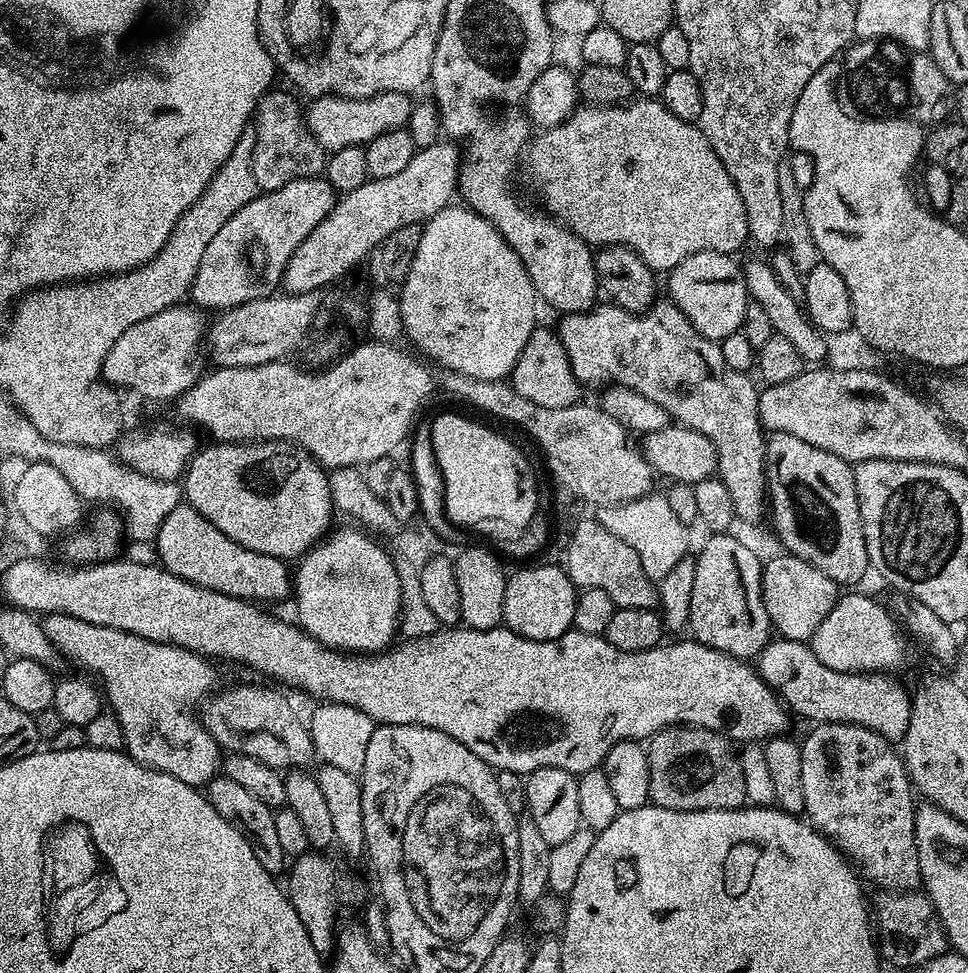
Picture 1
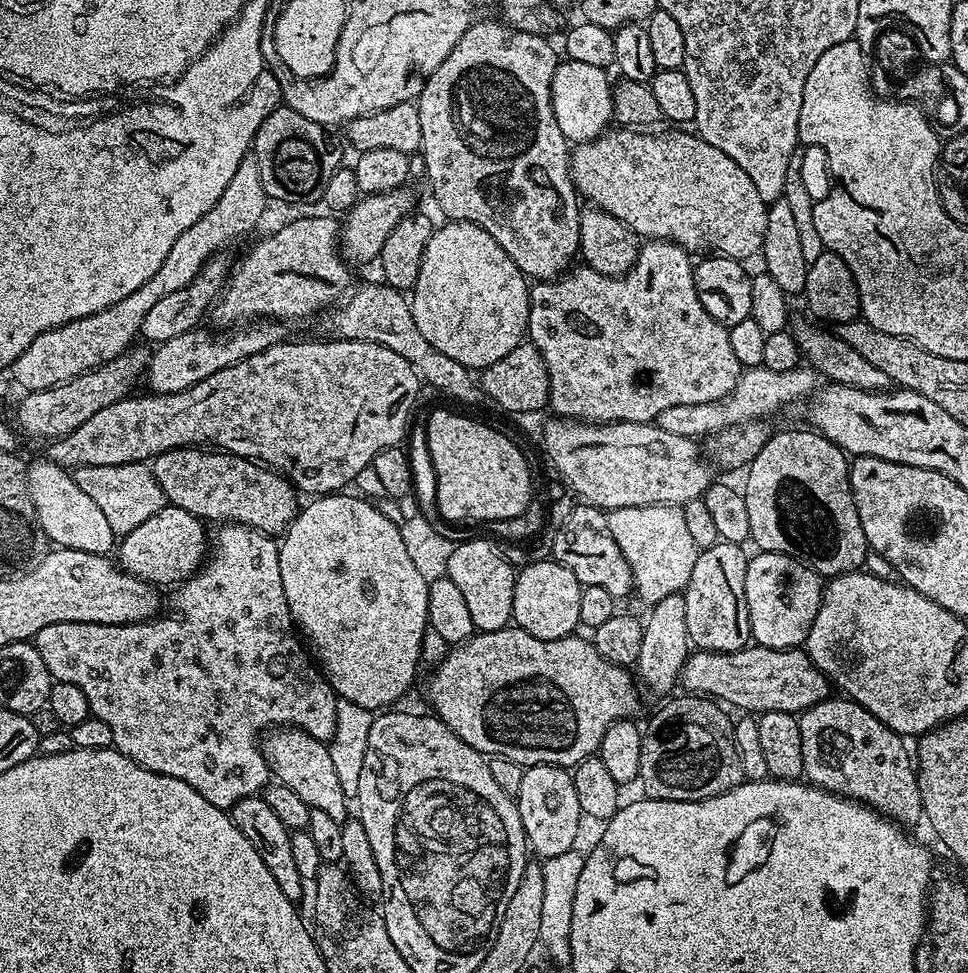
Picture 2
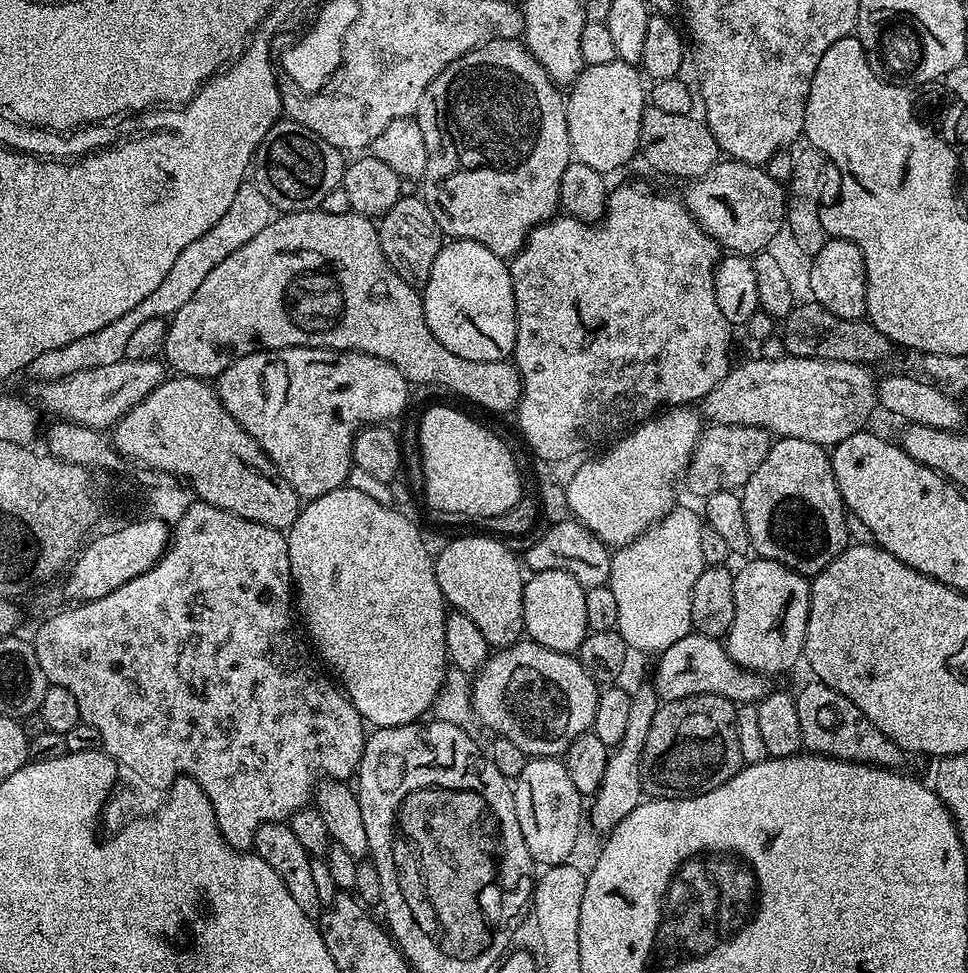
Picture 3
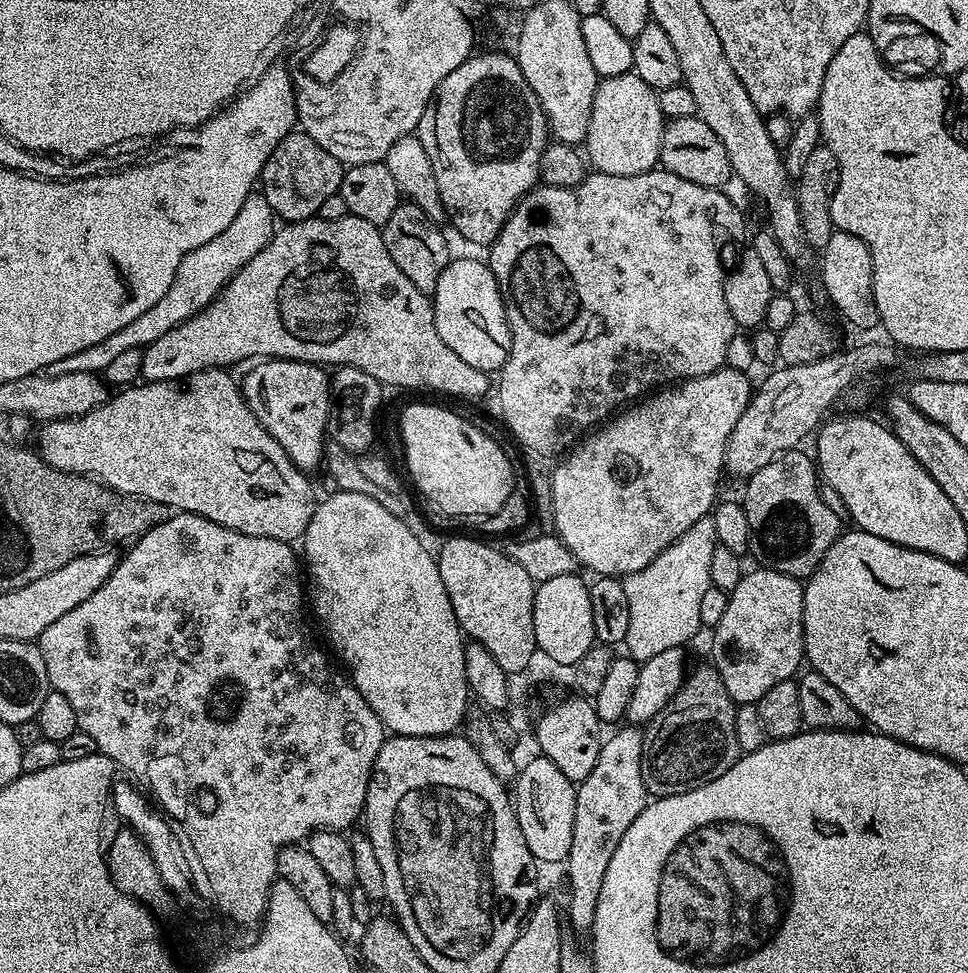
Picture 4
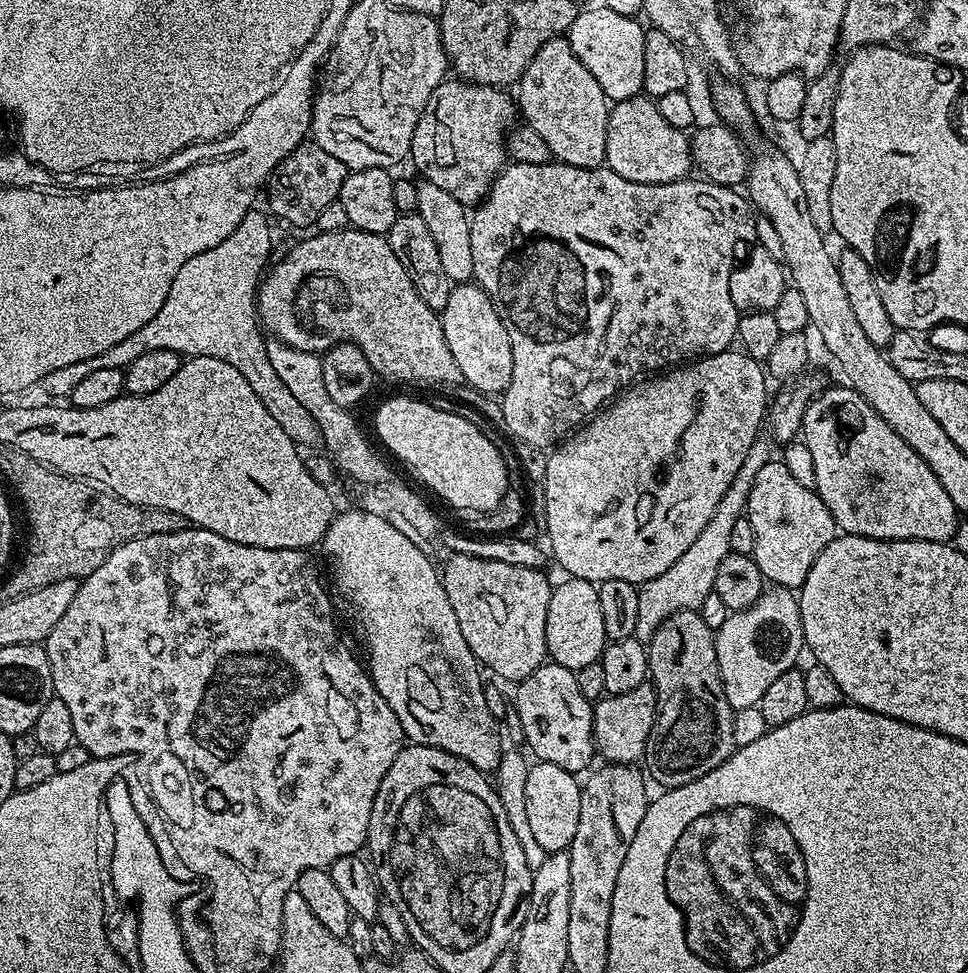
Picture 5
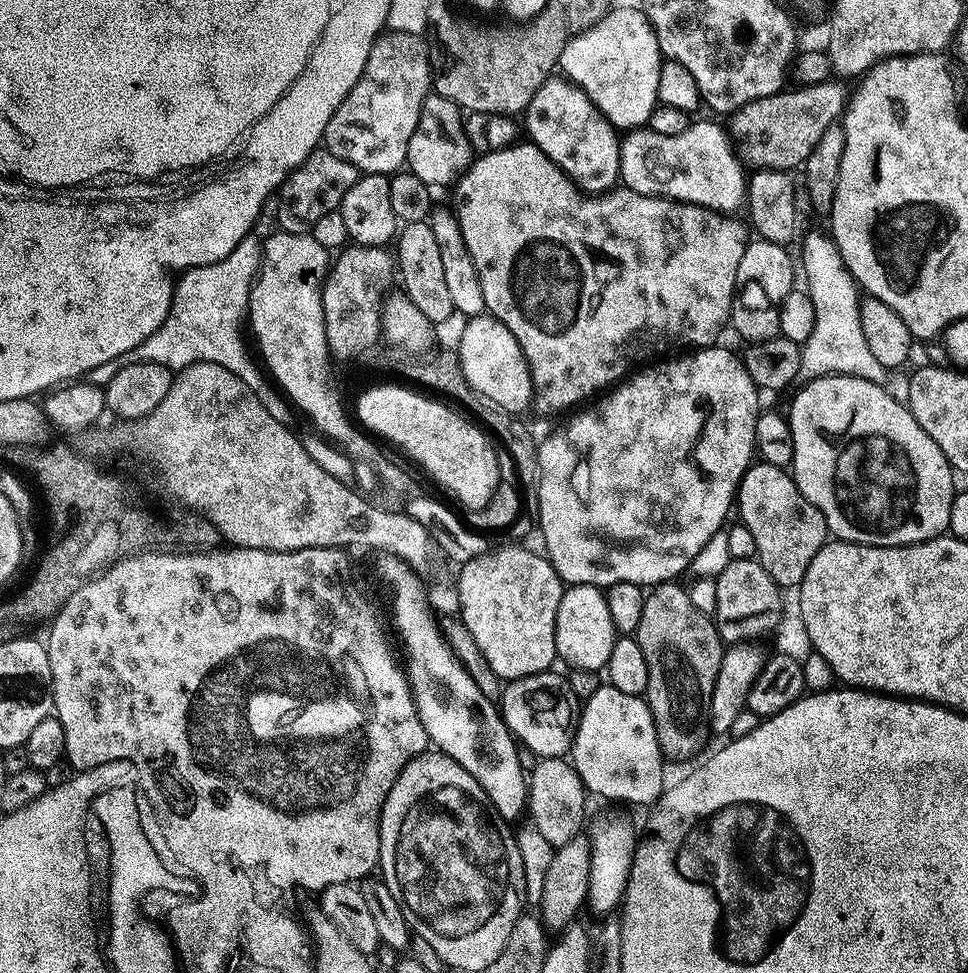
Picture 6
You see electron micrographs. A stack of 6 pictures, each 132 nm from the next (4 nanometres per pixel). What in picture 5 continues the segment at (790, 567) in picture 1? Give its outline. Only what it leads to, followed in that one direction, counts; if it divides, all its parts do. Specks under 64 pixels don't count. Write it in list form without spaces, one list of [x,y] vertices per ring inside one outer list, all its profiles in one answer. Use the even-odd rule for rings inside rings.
[[[769,587],[751,606],[741,612],[733,612],[722,622],[722,626],[715,629],[716,653],[718,654],[718,670],[722,678],[722,686],[726,694],[726,702],[735,709],[746,706],[757,706],[762,694],[779,676],[786,674],[786,670],[797,667],[796,659],[800,651],[805,651],[804,631],[800,617],[800,601],[789,589]]]

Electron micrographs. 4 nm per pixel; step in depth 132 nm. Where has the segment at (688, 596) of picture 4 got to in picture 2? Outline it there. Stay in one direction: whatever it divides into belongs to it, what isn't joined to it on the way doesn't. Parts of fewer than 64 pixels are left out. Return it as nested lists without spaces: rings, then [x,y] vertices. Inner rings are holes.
[[[674,504],[626,506],[607,515],[610,534],[633,571],[635,595],[651,606],[662,602],[662,598],[683,593],[701,549],[694,546],[694,537],[688,533],[682,507]]]

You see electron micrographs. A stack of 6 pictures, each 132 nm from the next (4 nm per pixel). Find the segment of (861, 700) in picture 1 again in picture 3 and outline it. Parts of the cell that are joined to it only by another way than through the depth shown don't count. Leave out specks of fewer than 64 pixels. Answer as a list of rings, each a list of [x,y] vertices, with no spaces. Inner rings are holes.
[[[695,630],[686,638],[674,642],[674,646],[659,653],[657,660],[660,661],[656,664],[656,673],[650,677],[650,683],[656,689],[657,696],[664,702],[714,694],[739,706],[756,704],[766,695],[765,677],[759,672],[748,672],[742,666],[738,666],[732,661],[727,647],[719,639],[703,636]]]

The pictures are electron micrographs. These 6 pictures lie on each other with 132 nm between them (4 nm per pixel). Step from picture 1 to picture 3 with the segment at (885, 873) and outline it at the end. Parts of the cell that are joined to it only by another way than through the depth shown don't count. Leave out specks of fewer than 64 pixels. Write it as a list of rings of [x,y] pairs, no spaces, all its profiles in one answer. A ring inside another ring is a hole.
[[[811,682],[795,693],[798,706],[798,723],[802,726],[802,742],[809,753],[831,756],[833,760],[849,760],[855,764],[875,764],[878,768],[899,769],[902,749],[895,744],[850,698],[838,694],[830,686]]]

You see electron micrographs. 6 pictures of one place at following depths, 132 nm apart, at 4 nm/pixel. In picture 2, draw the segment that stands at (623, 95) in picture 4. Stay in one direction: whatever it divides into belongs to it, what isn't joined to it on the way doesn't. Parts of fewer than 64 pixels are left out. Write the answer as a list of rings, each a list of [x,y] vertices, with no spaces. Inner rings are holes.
[[[564,58],[557,63],[552,79],[552,109],[558,122],[558,130],[562,130],[562,134],[573,145],[596,139],[613,123],[613,81],[608,80],[608,75],[605,69],[589,66],[586,62],[574,62]]]

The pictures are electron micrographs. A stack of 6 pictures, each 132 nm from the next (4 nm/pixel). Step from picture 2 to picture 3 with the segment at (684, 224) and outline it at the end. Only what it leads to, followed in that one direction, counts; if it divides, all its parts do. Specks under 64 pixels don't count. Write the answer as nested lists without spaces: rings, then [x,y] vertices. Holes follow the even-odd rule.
[[[724,158],[714,165],[706,176],[691,181],[687,185],[688,193],[683,193],[684,205],[688,207],[688,213],[696,219],[698,227],[705,234],[716,241],[721,249],[729,253],[753,257],[758,252],[765,251],[770,238],[777,234],[780,227],[786,223],[786,188],[765,174],[748,176],[749,169],[742,166],[739,160]]]

